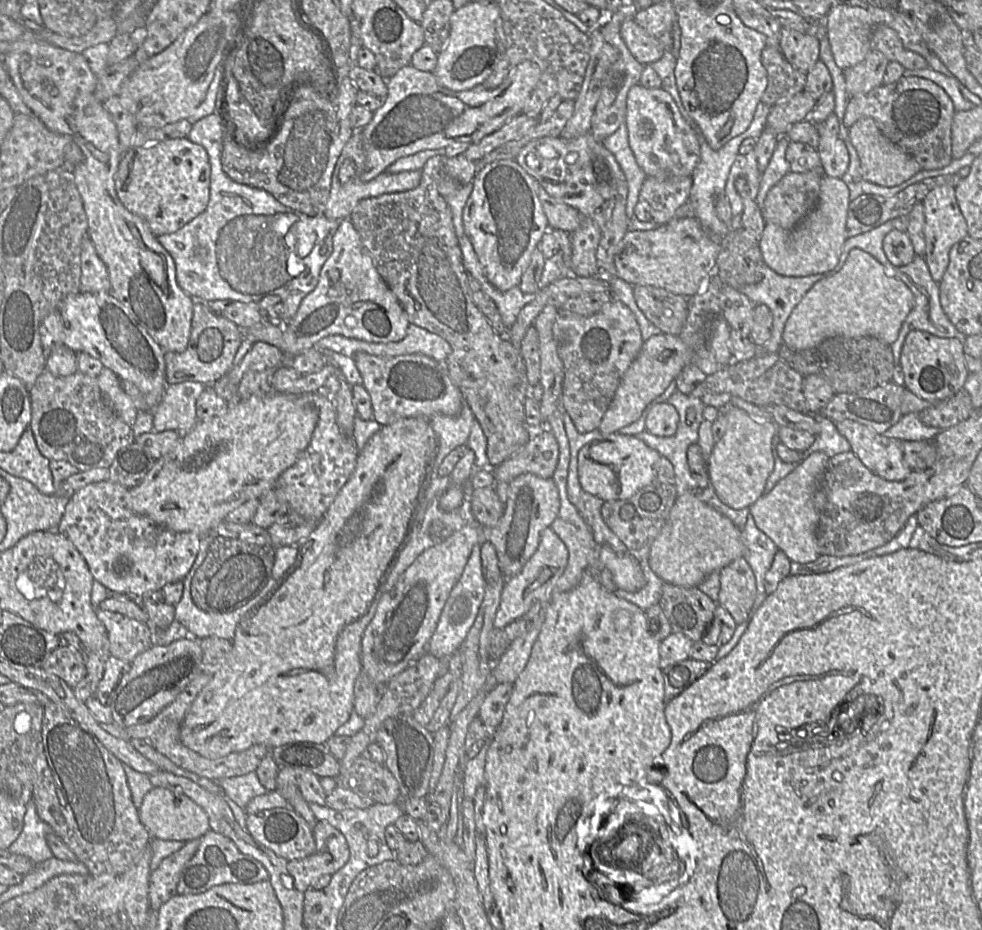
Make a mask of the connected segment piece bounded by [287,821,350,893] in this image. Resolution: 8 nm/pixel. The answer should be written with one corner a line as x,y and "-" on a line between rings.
319,821
319,823
312,828
312,831
316,844
315,852
305,858
289,861
287,865
287,871
293,878
294,887
303,893
311,888
316,878
326,874
333,875
341,869
350,857
347,840
343,833
337,828
326,821

